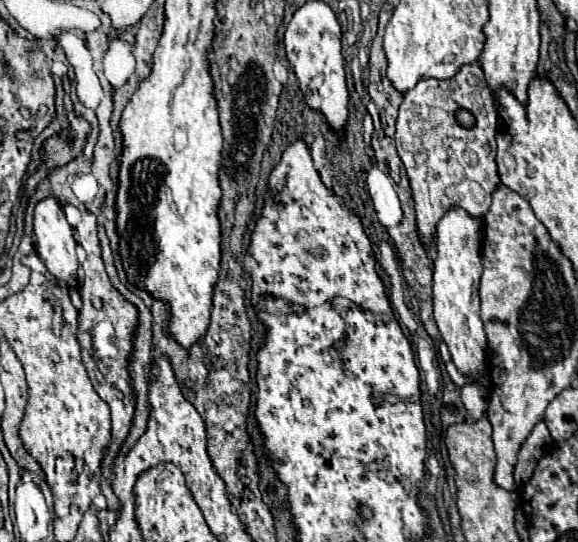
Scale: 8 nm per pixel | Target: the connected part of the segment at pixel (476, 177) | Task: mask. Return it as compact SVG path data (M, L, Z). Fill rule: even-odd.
M464 64L460 70L448 78L448 80L436 80L436 78L422 78L416 82L414 88L404 92L404 100L400 104L398 120L396 120L396 150L400 154L400 160L406 166L410 186L414 192L416 202L416 224L418 232L424 244L432 244L432 234L436 230L436 222L440 220L440 214L448 210L448 206L464 206L470 214L476 214L476 218L482 218L488 212L492 190L500 184L498 170L496 170L496 122L498 114L492 106L492 92L488 88L488 82L484 78L484 72L480 64ZM466 108L472 110L476 116L476 126L472 130L464 130L456 124L456 110Z

